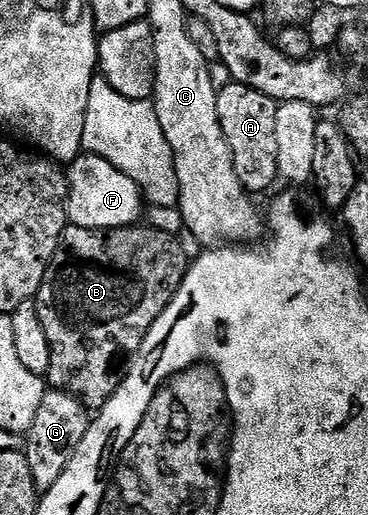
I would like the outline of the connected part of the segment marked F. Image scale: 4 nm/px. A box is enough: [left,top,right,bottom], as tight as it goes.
[67,154,145,229]

